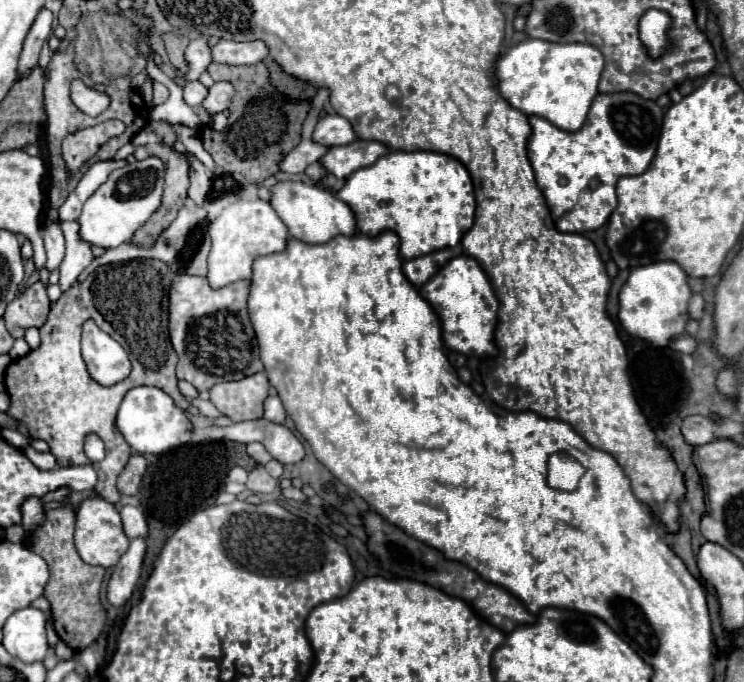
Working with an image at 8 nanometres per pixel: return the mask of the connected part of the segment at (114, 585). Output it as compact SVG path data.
M134 538L130 540L128 550L122 554L120 562L116 564L110 582L108 582L108 600L114 606L122 606L134 592L134 586L142 572L142 562L146 554L146 540Z

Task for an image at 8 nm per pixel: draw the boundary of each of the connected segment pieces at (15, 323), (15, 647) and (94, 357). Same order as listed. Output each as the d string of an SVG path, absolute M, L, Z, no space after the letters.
M42 282L32 284L20 296L16 296L4 312L6 330L12 338L24 338L24 332L32 326L40 328L50 312L50 302Z
M22 608L14 612L4 624L4 648L26 664L42 662L48 650L46 644L46 616L36 608Z
M88 322L84 324L82 358L90 378L102 386L114 386L128 378L132 372L126 350L106 332L102 332L94 322L92 326L88 326Z

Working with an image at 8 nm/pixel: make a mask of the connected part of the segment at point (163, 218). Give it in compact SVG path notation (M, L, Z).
M150 142L146 146L138 148L138 154L134 152L134 156L138 156L138 160L156 156L164 162L166 166L166 176L164 176L164 194L162 194L162 204L160 208L152 214L150 220L160 220L160 228L158 224L146 224L146 244L154 244L154 240L158 238L158 232L166 230L170 226L170 222L176 218L178 210L184 204L184 198L188 196L188 160L184 154L176 154L172 148L160 144L160 142Z

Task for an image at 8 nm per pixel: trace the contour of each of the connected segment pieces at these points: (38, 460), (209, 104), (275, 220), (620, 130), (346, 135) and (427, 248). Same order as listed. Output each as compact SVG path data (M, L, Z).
M26 444L26 446L22 446L22 452L38 466L38 468L42 468L42 470L52 470L52 468L58 468L58 464L56 464L56 458L50 454L50 452L46 452L46 454L42 454L42 452L38 452L38 450L34 450L30 444Z
M216 82L210 90L206 100L202 102L202 108L206 110L206 114L214 116L218 112L226 112L230 106L230 100L234 96L234 88L230 88L230 84L226 82Z
M256 198L256 200L238 200L234 204L230 204L214 222L210 222L208 226L208 236L212 240L212 248L208 254L208 282L210 288L222 288L228 286L232 282L238 280L248 280L250 272L252 272L252 262L256 260L256 256L266 256L272 252L282 252L286 248L286 240L288 240L288 228L282 224L282 220L278 218L278 214L272 210L270 212L270 204Z
M634 92L598 94L590 106L588 120L576 132L564 132L540 116L528 116L532 128L528 138L528 160L560 232L590 232L606 224L616 208L616 182L620 176L634 176L644 172L654 158L662 118L664 112L654 100L646 100Z
M332 114L318 120L312 140L322 146L344 146L344 144L352 144L356 136L354 136L352 124L346 118Z
M388 152L372 166L348 176L336 196L350 206L360 232L368 236L384 230L398 232L404 260L458 246L466 228L474 224L474 186L470 174L458 160L438 152Z

